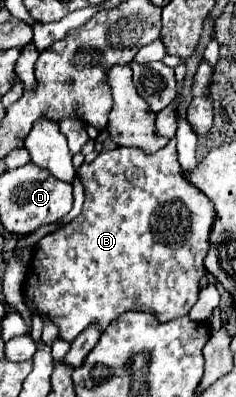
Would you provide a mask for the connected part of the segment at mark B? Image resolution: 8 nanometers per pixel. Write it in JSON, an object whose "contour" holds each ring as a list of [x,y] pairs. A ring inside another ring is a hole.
{"contour":[[[172,138],[168,146],[156,154],[142,154],[142,150],[136,148],[100,152],[90,164],[84,162],[76,168],[76,174],[86,194],[84,208],[70,224],[44,236],[36,244],[22,288],[30,314],[38,314],[42,320],[50,318],[66,342],[72,342],[92,324],[106,330],[106,326],[124,312],[150,312],[160,322],[186,316],[198,300],[214,208],[212,202],[182,176],[176,140]]]}

